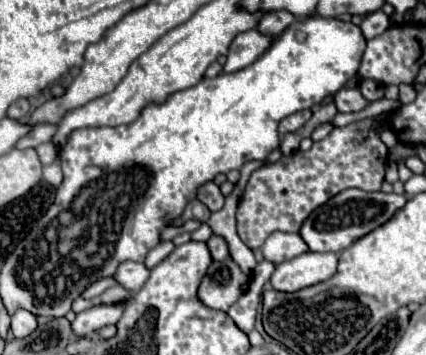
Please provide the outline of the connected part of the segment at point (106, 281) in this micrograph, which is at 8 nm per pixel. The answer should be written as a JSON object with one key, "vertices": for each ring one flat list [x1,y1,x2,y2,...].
{"vertices":[[101,278,93,286,89,286,89,290,85,290,83,298,97,298,97,296,101,296,111,286,117,286,117,280,115,278]]}

